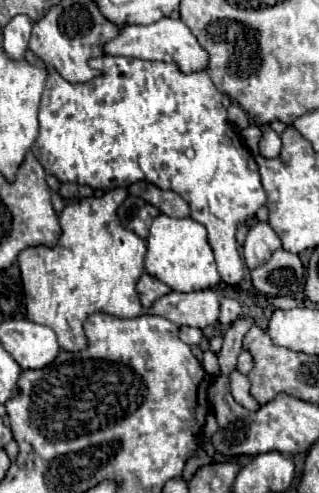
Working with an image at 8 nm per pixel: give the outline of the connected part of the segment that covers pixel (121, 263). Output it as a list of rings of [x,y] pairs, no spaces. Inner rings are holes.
[[[116,188],[102,196],[90,196],[80,202],[68,200],[64,212],[60,214],[62,236],[58,244],[54,248],[46,248],[46,246],[26,248],[18,256],[24,294],[26,294],[26,316],[36,324],[50,326],[58,336],[60,348],[66,352],[80,352],[88,346],[82,324],[90,314],[106,312],[118,318],[136,318],[144,312],[138,300],[136,282],[144,272],[146,242],[138,238],[134,232],[120,226],[116,210],[124,198],[126,198],[126,190]]]

